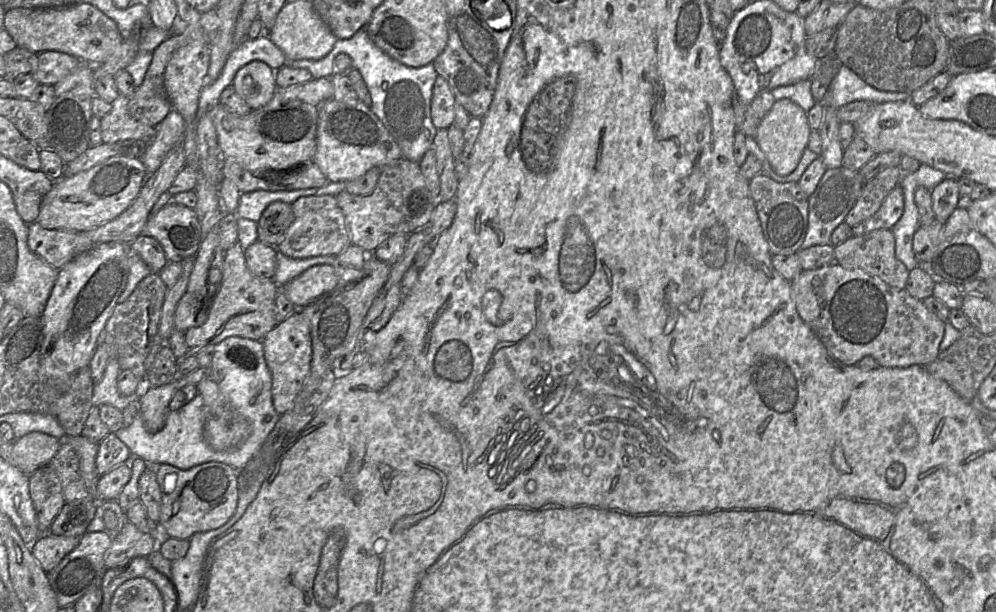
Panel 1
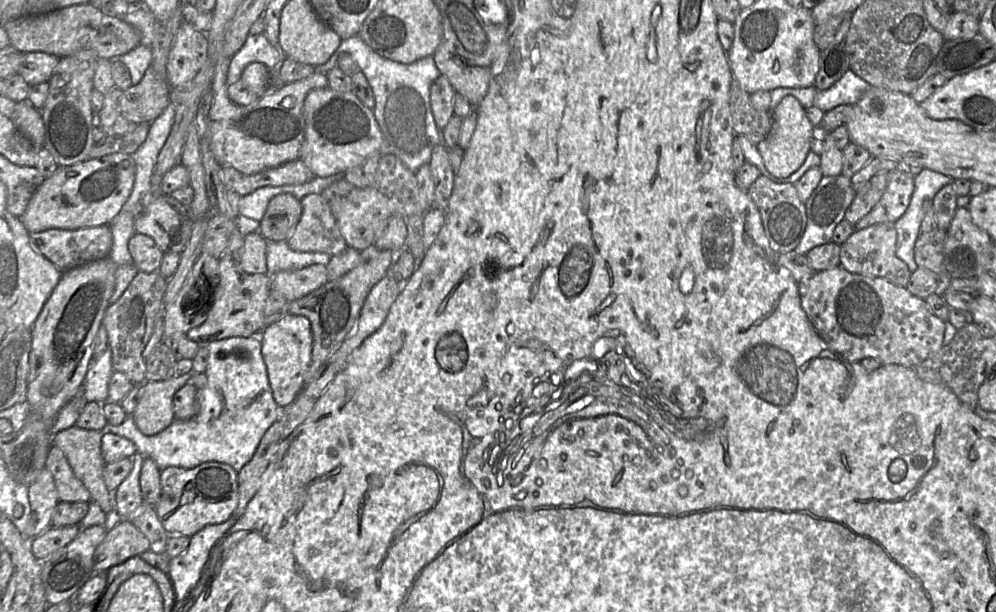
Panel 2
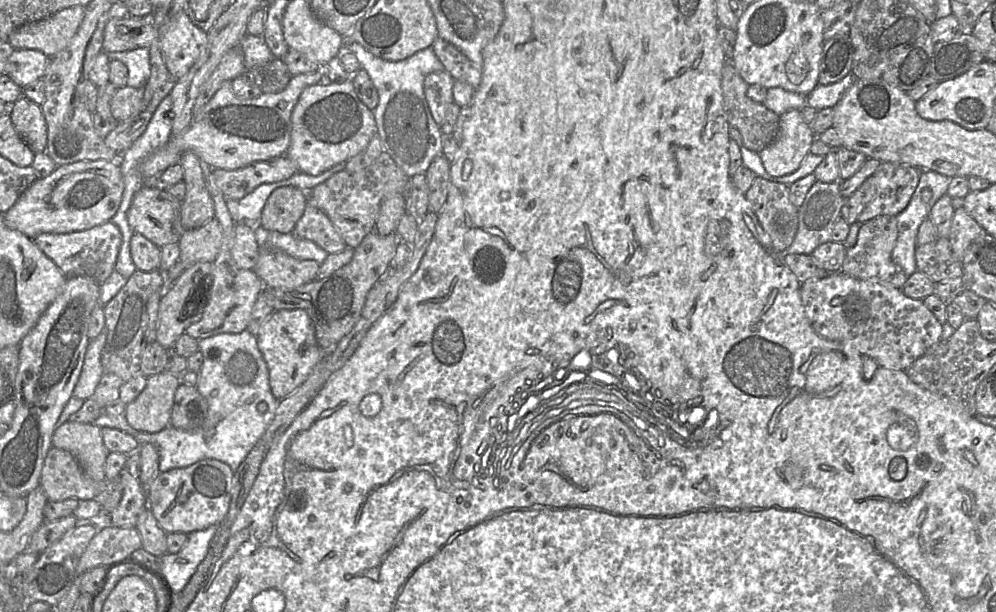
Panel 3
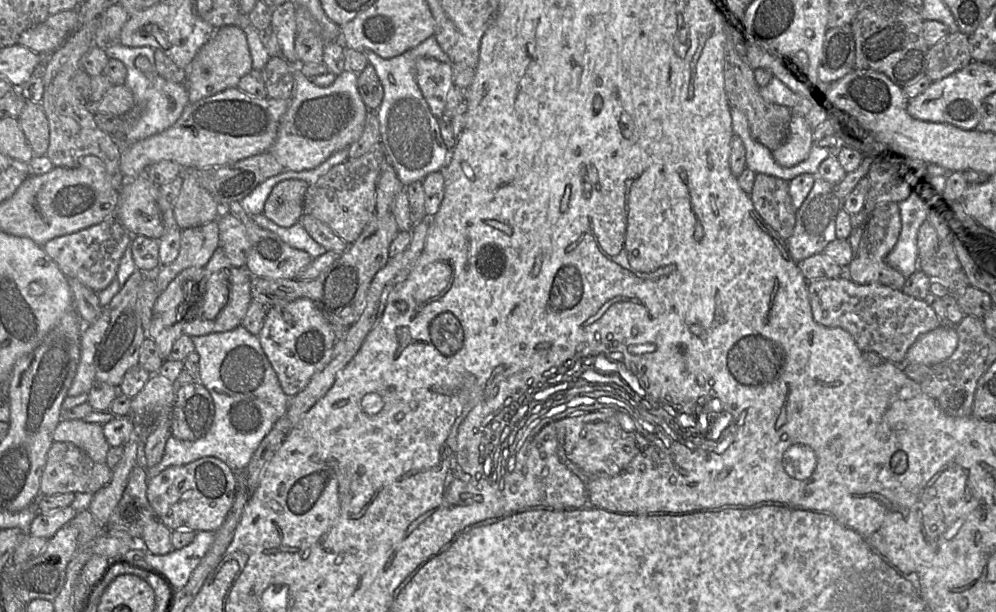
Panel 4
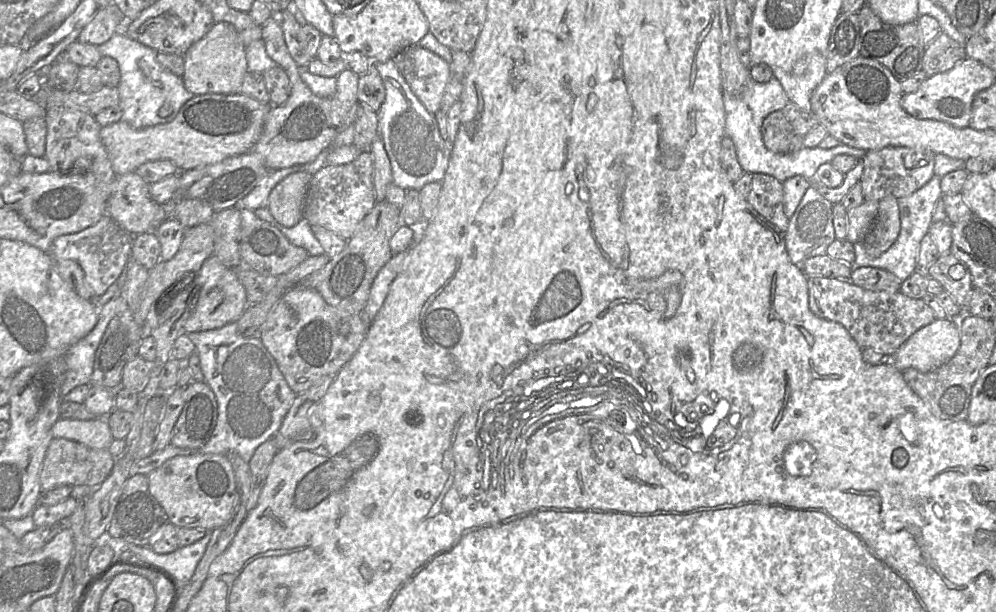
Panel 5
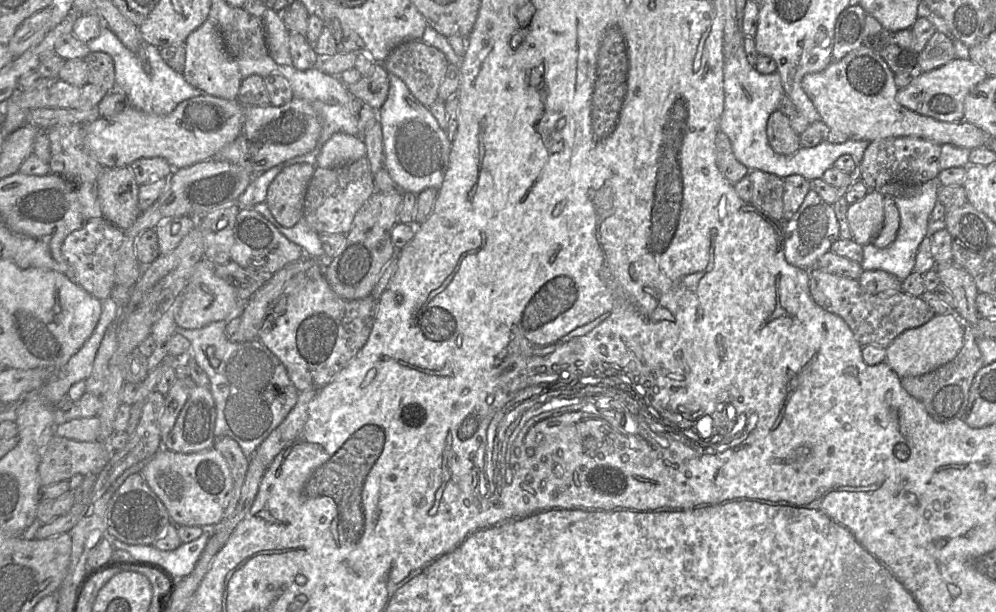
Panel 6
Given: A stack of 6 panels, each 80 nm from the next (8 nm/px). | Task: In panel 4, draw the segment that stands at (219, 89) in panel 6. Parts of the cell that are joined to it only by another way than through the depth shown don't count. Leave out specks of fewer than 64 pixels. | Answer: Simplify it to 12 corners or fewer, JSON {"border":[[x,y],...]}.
{"border":[[215,29],[185,69],[194,103],[251,70],[243,30]]}

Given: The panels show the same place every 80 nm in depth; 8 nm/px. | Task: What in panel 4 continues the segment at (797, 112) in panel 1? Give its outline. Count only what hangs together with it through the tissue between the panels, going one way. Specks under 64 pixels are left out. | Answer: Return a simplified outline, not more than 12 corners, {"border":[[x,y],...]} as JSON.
{"border":[[792,116],[786,141],[772,151],[782,167],[804,161],[813,146],[805,118]]}

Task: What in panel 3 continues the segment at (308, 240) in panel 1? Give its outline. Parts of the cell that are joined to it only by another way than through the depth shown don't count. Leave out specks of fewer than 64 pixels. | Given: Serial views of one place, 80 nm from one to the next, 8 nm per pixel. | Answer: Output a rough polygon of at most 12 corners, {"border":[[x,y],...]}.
{"border":[[310,201],[292,232],[331,253],[347,245]]}

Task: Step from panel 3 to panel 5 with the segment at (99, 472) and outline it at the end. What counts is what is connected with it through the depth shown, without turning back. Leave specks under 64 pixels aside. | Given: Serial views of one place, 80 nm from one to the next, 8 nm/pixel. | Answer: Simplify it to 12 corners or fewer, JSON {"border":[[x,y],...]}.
{"border":[[106,417],[60,418],[53,437],[108,449],[113,437]]}

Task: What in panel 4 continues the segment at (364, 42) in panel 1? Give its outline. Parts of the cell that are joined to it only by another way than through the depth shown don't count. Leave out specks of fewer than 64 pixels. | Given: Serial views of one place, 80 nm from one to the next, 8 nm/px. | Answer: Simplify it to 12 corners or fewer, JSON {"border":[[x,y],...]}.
{"border":[[434,35],[391,59],[361,52],[383,86],[376,115],[404,186],[451,151],[418,87],[421,57],[451,66]]}

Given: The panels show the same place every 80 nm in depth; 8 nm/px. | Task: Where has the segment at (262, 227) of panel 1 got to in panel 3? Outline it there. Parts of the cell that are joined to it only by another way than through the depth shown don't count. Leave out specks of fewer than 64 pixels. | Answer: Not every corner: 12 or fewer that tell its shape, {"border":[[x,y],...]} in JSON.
{"border":[[279,187],[268,197],[258,224],[291,233],[307,192]]}

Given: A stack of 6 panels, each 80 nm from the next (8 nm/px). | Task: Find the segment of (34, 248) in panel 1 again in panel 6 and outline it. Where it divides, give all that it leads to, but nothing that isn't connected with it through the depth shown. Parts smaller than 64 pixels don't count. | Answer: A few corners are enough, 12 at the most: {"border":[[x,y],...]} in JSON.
{"border":[[103,217],[66,236],[71,281],[100,301],[124,231]]}

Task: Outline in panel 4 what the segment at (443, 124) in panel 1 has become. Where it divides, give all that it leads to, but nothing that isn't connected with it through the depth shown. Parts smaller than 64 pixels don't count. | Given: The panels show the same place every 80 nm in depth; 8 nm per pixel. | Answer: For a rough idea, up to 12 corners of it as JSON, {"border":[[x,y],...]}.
{"border":[[434,58],[415,62],[418,87],[440,119],[453,86],[451,66]]}

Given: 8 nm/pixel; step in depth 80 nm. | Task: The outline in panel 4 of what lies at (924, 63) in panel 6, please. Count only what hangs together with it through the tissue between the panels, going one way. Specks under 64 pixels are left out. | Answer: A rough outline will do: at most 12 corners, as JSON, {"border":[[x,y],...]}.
{"border":[[969,36],[929,47],[926,74],[945,78],[973,61]]}

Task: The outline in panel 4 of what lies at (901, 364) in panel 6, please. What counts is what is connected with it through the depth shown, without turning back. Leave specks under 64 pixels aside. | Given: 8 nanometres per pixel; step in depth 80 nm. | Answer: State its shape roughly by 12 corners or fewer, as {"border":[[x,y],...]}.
{"border":[[941,324],[916,339],[905,363],[937,364],[957,345],[955,326]]}

